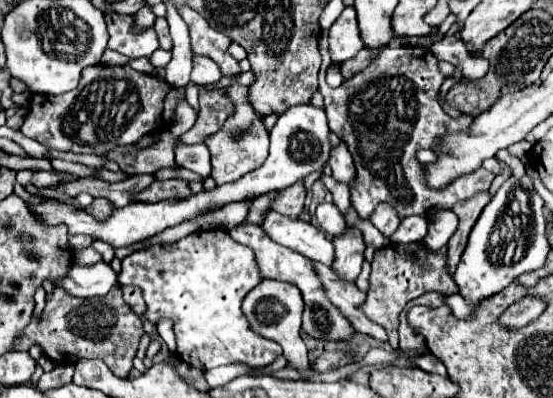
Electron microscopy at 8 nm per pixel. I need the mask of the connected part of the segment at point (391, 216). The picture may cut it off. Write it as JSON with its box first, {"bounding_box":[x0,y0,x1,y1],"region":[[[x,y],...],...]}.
{"bounding_box":[370,205,400,237],"region":[[[380,205],[376,207],[376,211],[372,213],[370,221],[374,223],[374,227],[384,235],[384,237],[390,237],[398,225],[400,225],[400,219],[396,215],[396,211],[390,207],[390,205]]]}

